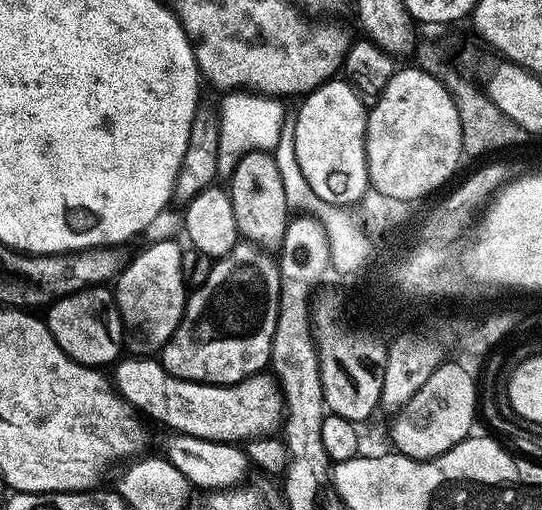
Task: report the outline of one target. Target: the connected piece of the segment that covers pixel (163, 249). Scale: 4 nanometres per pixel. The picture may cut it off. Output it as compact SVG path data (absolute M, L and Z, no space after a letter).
M158 240L138 257L131 259L113 285L114 300L122 315L122 326L128 337L128 348L134 354L157 353L172 338L186 314L188 289L182 277L184 248L174 240Z

